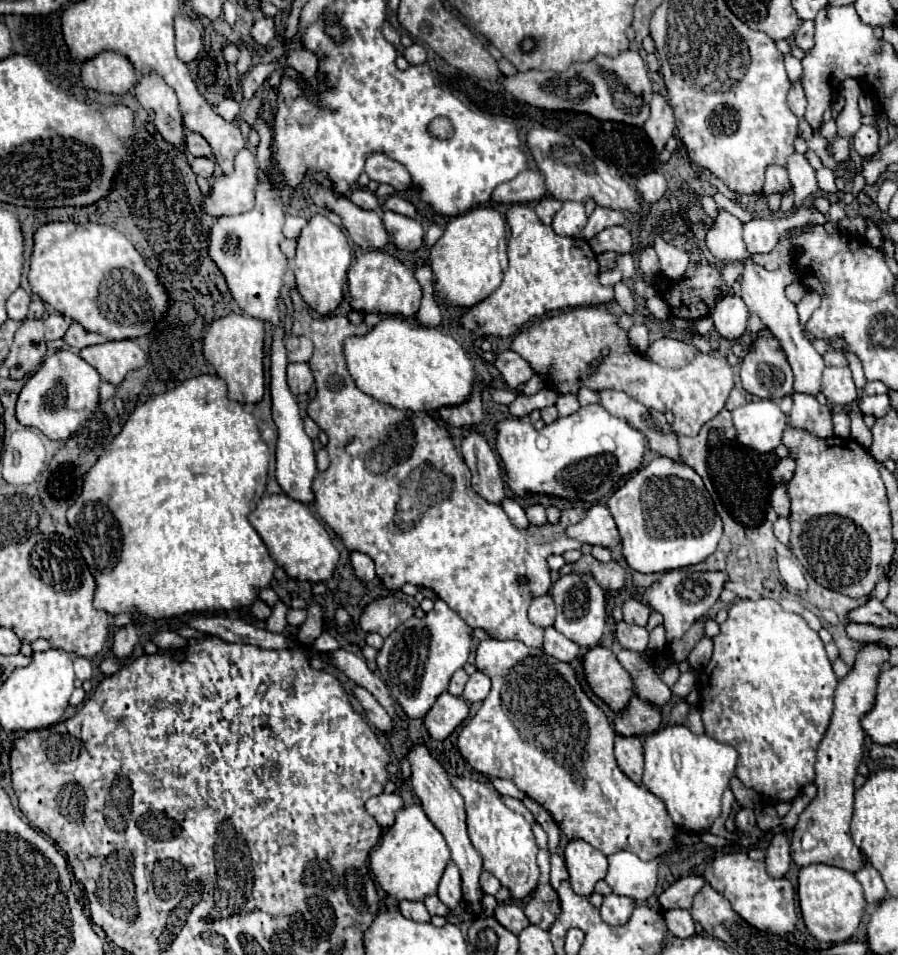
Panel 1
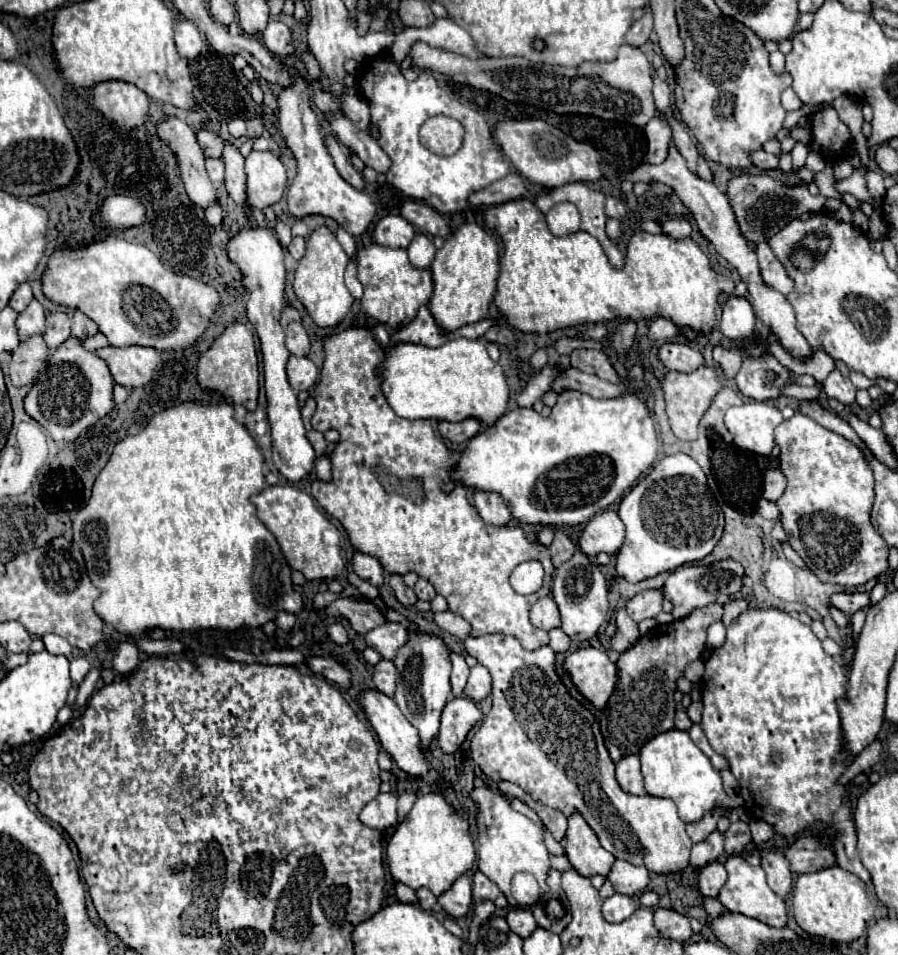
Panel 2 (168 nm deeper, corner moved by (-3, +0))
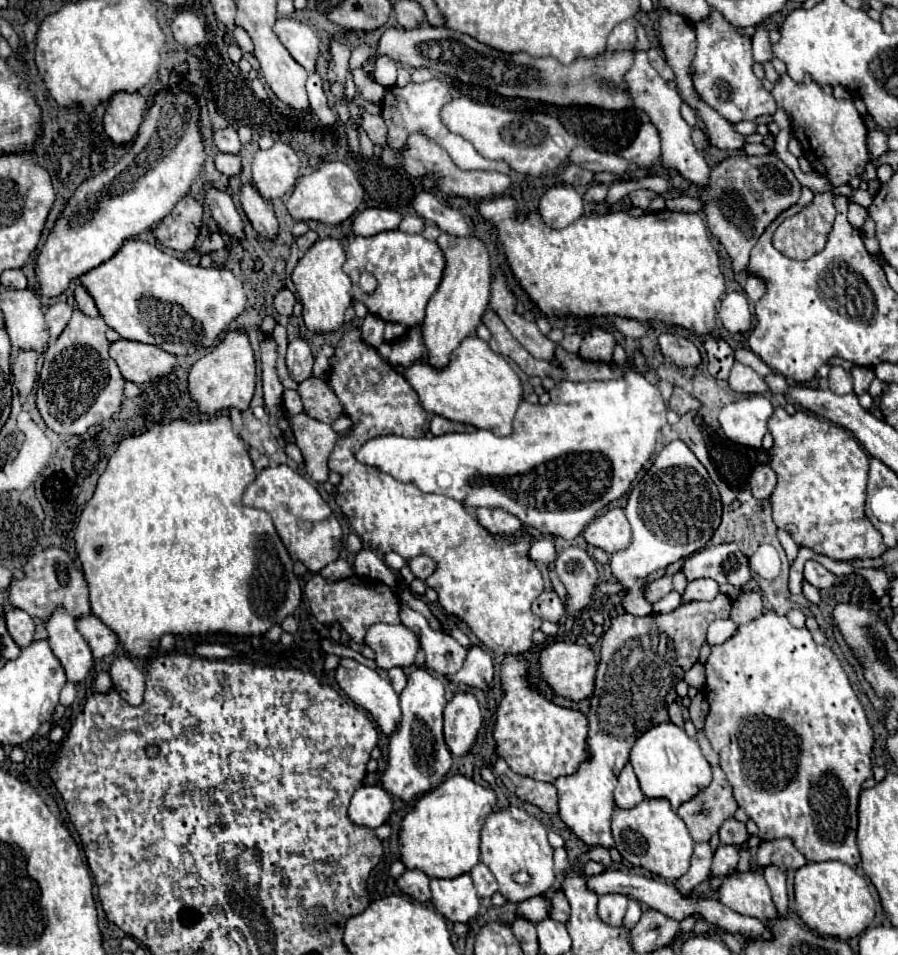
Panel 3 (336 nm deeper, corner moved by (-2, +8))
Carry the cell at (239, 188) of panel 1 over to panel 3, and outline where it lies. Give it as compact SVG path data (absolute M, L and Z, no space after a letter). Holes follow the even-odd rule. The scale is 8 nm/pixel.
M276 142L268 150L258 150L252 160L252 180L264 200L282 198L298 180L300 158L284 144Z

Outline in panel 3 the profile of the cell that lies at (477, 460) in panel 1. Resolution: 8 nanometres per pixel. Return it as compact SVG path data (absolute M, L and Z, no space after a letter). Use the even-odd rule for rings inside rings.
M476 508L476 518L494 536L512 536L522 530L522 522L502 508Z

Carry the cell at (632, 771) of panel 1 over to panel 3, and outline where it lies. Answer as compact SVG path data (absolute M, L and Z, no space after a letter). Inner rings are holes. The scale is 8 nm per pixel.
M626 764L622 768L622 772L618 774L618 784L616 784L616 790L614 790L614 800L618 806L622 808L632 808L636 806L640 800L644 798L642 790L640 790L640 784L638 784L638 778L632 770L630 764Z

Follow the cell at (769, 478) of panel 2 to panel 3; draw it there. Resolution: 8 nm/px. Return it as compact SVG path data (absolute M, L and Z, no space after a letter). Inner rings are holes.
M768 464L756 466L750 476L750 488L756 498L768 498L776 488L776 472Z

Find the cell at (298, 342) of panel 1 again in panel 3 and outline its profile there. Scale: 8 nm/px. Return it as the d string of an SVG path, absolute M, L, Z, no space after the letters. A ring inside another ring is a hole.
M284 288L284 290L280 290L276 296L274 296L274 306L276 306L276 310L278 310L278 314L280 316L292 316L292 306L294 306L294 302L296 302L296 298L294 298L294 294L288 290L288 288Z

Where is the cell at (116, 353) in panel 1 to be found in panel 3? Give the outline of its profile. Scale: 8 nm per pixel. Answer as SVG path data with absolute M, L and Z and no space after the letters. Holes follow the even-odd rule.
M134 340L112 342L110 356L116 360L122 376L136 384L164 376L176 366L174 354L168 354L154 344L142 344Z

